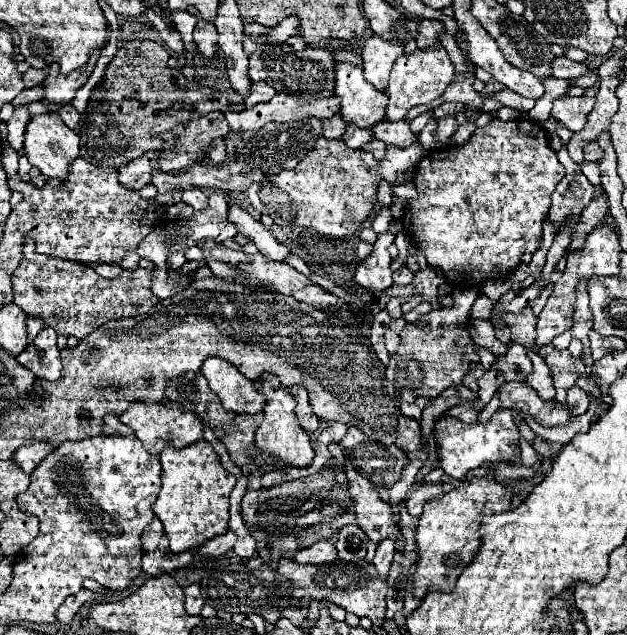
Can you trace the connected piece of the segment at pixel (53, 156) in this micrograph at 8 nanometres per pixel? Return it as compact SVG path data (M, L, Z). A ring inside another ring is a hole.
M59 113L35 115L35 117L31 117L31 121L27 125L23 149L25 149L25 157L29 159L29 163L33 167L37 167L45 177L65 179L69 163L75 161L79 155L79 135L61 121Z

